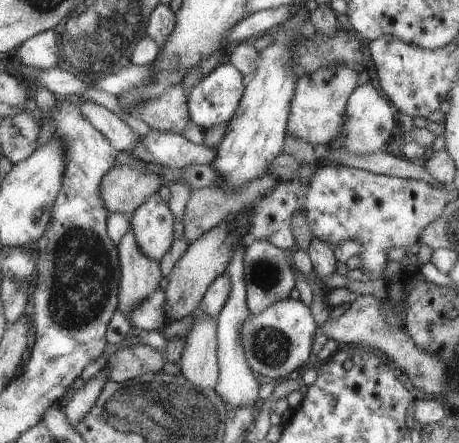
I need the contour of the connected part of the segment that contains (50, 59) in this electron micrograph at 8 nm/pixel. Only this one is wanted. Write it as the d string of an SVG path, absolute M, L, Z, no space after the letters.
M70 17L64 19L57 29L43 31L22 42L16 52L21 63L40 69L53 68L57 62L57 33L64 31L67 21L70 21Z

